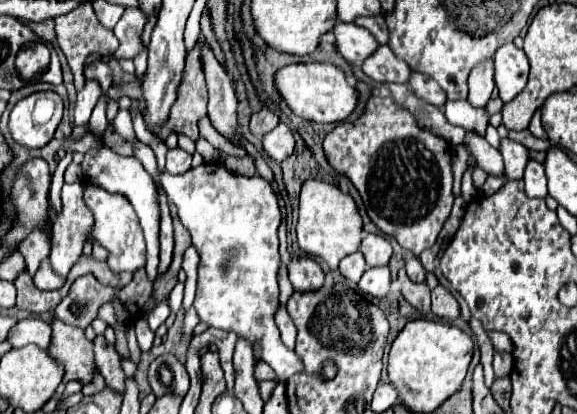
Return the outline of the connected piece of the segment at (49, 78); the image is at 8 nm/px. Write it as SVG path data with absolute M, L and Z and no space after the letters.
M50 62L48 74L44 74L44 82L62 84L62 66L60 66L60 62Z

